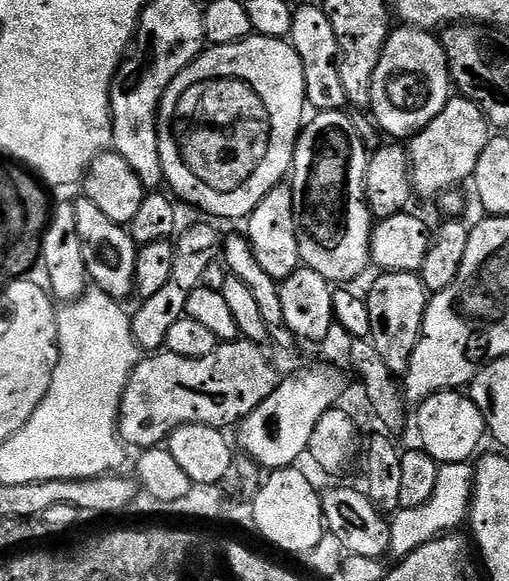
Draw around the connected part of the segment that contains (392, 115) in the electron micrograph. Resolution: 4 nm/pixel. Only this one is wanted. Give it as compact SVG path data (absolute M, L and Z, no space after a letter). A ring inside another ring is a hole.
M403 25L397 28L397 31L395 28L389 34L386 45L382 49L382 57L378 61L378 69L374 69L370 111L377 128L385 136L393 135L396 138L393 140L404 141L417 135L422 128L430 125L430 121L434 121L434 117L438 117L438 113L442 113L442 109L446 109L448 100L454 95L454 84L452 75L448 71L448 58L444 52L444 44L433 32Z

